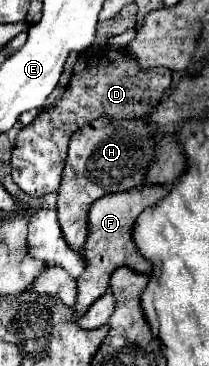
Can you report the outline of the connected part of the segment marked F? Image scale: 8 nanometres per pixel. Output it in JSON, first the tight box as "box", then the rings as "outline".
{"box":[72,185,170,321],"outline":[[[142,185],[142,187],[130,189],[130,191],[124,191],[124,193],[106,195],[92,205],[92,209],[88,213],[90,233],[88,233],[88,241],[84,245],[86,269],[78,277],[78,301],[74,305],[74,315],[72,315],[74,321],[78,321],[80,315],[84,315],[88,311],[88,307],[108,291],[108,279],[112,277],[114,269],[126,265],[138,273],[152,271],[152,265],[146,263],[146,259],[140,255],[140,251],[136,251],[136,243],[132,239],[132,225],[136,223],[138,215],[146,207],[154,207],[168,193],[170,193],[168,185]]]}

